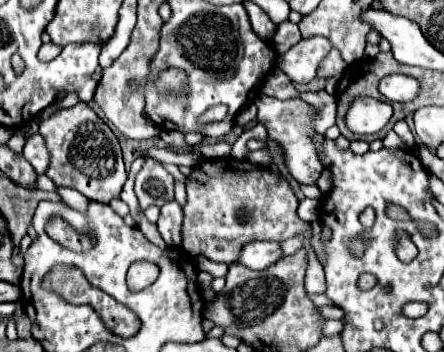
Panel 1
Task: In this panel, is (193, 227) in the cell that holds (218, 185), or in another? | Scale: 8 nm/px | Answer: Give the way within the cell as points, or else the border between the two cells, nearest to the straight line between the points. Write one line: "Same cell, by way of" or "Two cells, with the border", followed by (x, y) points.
Same cell, by way of (202, 226)

